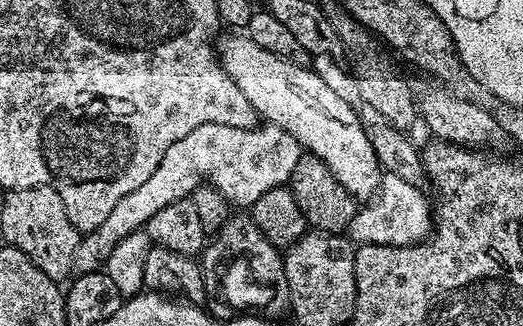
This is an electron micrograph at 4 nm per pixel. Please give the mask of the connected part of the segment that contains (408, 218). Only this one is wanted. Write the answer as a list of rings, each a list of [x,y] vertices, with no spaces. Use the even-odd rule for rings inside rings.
[[[385,172],[370,200],[357,208],[350,226],[351,240],[360,245],[418,245],[427,241],[434,229],[434,209],[430,201],[428,205],[422,190],[420,185],[411,185],[406,183],[406,179],[398,179],[398,175]]]

